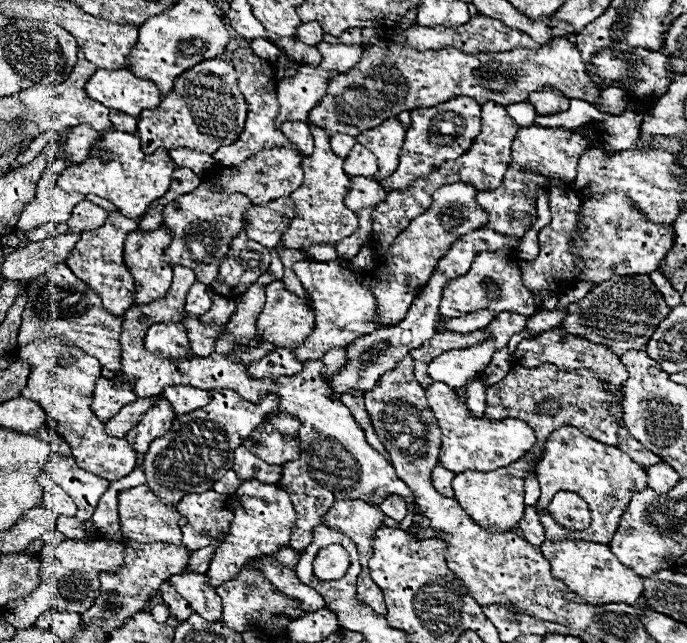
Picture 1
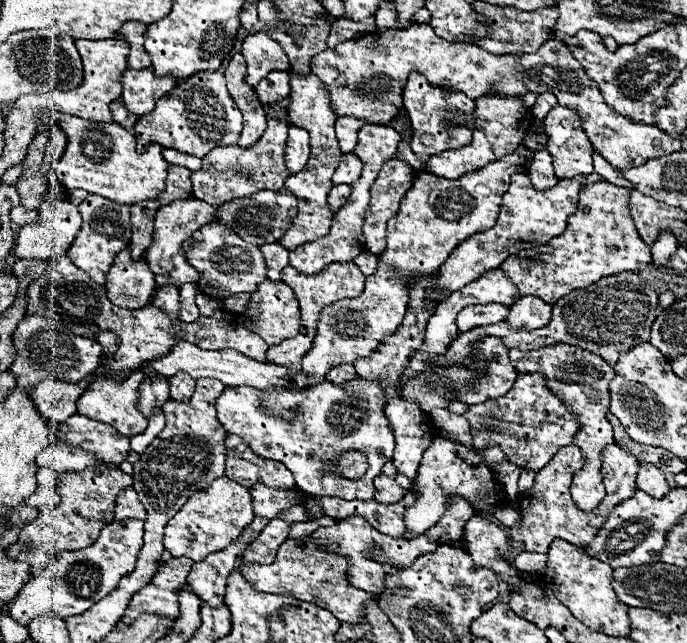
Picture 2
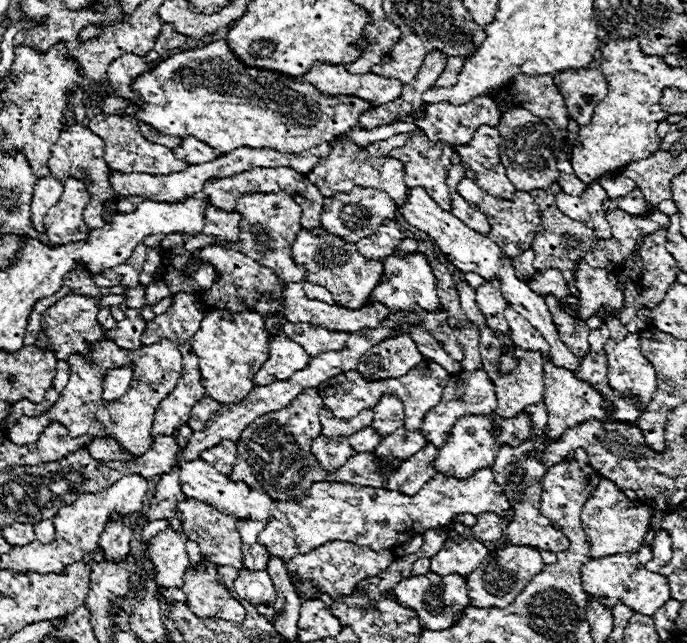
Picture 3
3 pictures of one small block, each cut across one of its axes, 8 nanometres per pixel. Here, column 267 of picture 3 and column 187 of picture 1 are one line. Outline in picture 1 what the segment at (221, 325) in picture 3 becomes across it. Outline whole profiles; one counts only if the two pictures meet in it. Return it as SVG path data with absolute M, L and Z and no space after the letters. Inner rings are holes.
M184 322L178 324L154 324L148 328L144 346L150 354L170 360L190 360L190 340Z

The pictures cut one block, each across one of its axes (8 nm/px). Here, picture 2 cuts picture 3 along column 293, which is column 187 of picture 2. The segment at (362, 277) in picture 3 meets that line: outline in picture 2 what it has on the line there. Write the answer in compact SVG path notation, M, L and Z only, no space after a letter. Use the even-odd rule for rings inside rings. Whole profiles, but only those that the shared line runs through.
M210 224L200 228L194 234L194 244L186 244L186 256L190 264L200 272L198 288L200 292L214 296L216 300L230 298L234 294L242 292L256 292L258 284L266 280L266 262L260 252L260 248L254 248L254 244L246 244L238 234L230 232L224 224Z

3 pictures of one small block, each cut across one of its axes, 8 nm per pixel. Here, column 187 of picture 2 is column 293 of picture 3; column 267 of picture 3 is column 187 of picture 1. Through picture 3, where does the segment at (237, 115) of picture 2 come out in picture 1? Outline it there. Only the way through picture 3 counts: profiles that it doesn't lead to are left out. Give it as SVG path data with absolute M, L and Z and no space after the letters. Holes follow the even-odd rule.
M222 58L204 60L174 82L174 88L162 96L162 102L138 116L138 138L146 154L158 148L190 148L206 154L214 154L218 148L234 144L244 132L246 124L246 100L238 90L238 74L234 66Z

